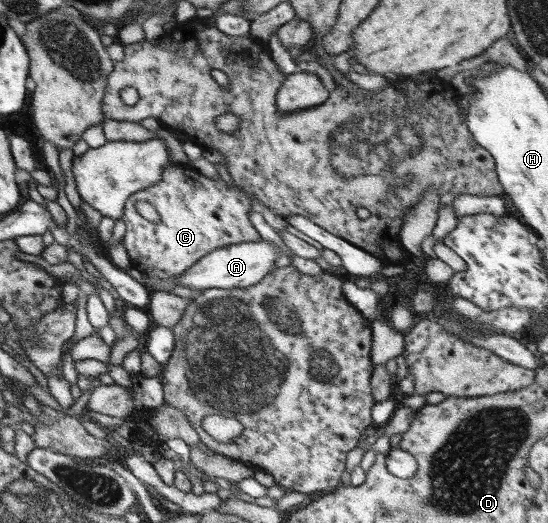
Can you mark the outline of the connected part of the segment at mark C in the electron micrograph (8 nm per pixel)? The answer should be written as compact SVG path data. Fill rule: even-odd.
M169 165L162 172L162 179L148 189L141 189L133 193L125 201L123 216L126 224L125 236L123 237L124 247L129 253L129 260L134 269L142 274L154 275L156 278L170 280L178 278L187 270L202 259L207 253L226 246L236 245L244 242L253 242L261 239L257 229L254 229L249 218L249 211L252 209L252 202L244 193L244 190L234 188L222 178L214 180L198 172L192 165ZM137 201L148 201L156 207L161 215L161 222L150 222L139 217L136 211Z

